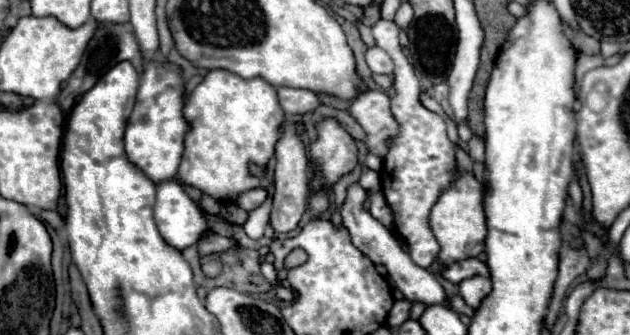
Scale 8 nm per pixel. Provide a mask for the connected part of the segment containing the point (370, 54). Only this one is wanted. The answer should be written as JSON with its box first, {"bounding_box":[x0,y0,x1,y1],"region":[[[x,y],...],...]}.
{"bounding_box":[365,46,393,74],"region":[[[377,46],[367,48],[365,60],[375,74],[391,74],[393,72],[393,60],[389,58],[389,54],[385,54],[385,50],[381,50]]]}

